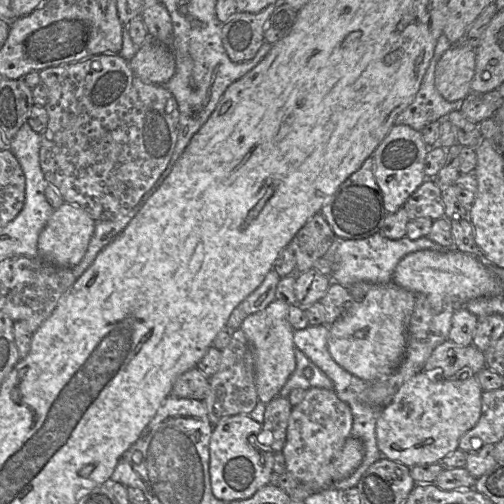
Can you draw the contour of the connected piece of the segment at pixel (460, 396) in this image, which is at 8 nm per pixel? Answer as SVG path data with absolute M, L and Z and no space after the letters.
M461 369L453 376L436 378L434 372L421 371L407 380L390 403L382 407L376 422L377 445L383 457L411 468L440 462L459 447L460 438L478 422L483 389L471 369Z

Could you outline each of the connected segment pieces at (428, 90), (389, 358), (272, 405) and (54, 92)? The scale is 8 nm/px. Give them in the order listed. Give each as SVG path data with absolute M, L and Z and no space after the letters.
M445 34L437 40L433 56L423 76L414 100L396 118L393 125L407 125L421 131L427 124L460 110L462 100L448 102L435 87L435 70L441 55L452 47Z
M393 281L386 284L358 282L348 288L350 301L343 315L329 327L328 350L337 364L364 381L378 381L393 374L401 364L415 294Z
M277 395L266 404L262 431L257 439L263 445L269 445L273 452L283 449L292 405L288 396Z
M100 54L79 62L57 67L50 67L39 72L41 82L48 89L48 100L44 106L48 113L48 124L41 135L40 165L45 179L62 196L64 202L84 210L97 221L113 221L128 214L150 191L166 169L178 134L179 109L172 93L165 85L155 85L143 82L129 66L129 62L119 54Z

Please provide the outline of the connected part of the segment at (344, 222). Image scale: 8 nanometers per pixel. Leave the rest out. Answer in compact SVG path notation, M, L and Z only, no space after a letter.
M372 157L346 179L321 209L336 238L363 239L378 233L386 217L381 191L374 176Z

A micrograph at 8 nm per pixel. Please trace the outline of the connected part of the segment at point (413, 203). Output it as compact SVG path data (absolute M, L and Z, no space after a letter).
M424 180L410 195L403 208L409 219L429 218L437 220L445 217L440 186L432 180Z

